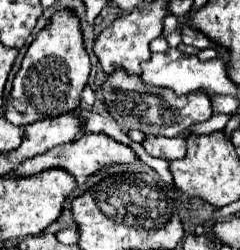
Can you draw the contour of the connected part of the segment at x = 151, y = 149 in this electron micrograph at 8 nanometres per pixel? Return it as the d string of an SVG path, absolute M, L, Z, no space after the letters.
M146 135L142 147L148 155L158 159L182 159L186 155L186 141L184 137L164 137L164 135Z

